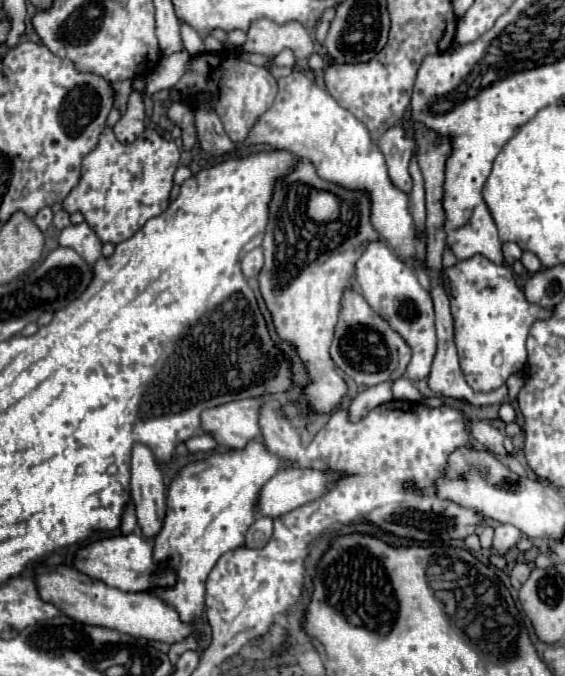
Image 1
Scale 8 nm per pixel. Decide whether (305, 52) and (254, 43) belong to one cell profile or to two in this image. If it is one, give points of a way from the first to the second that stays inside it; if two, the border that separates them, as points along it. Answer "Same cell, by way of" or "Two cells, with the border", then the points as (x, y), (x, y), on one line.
Same cell, by way of (282, 41)

